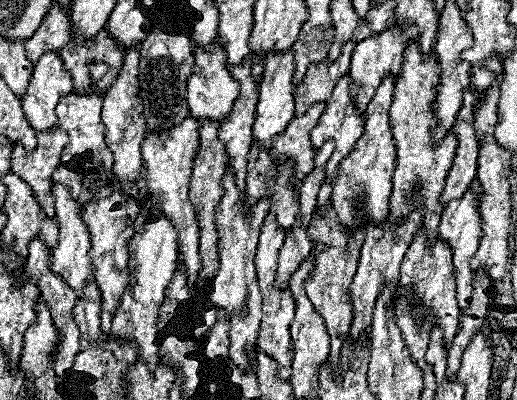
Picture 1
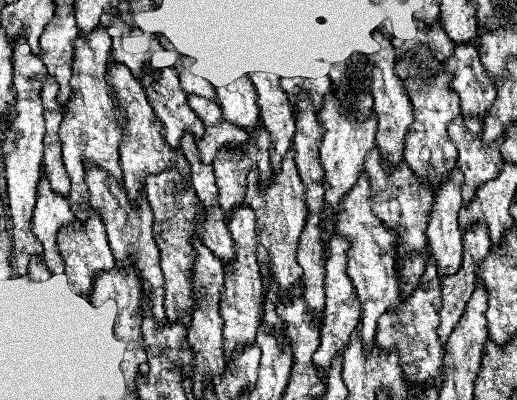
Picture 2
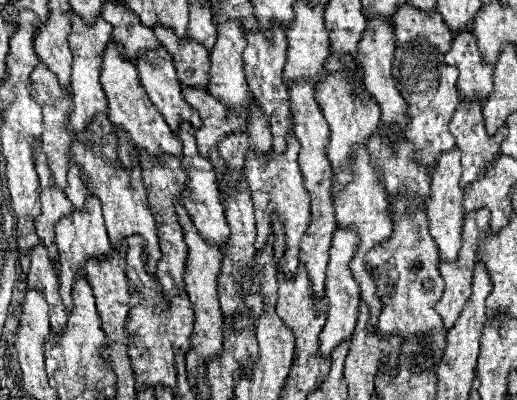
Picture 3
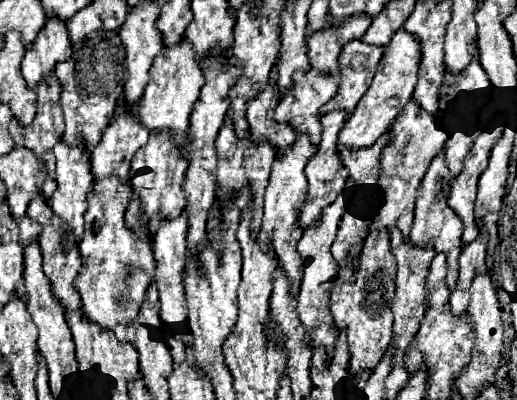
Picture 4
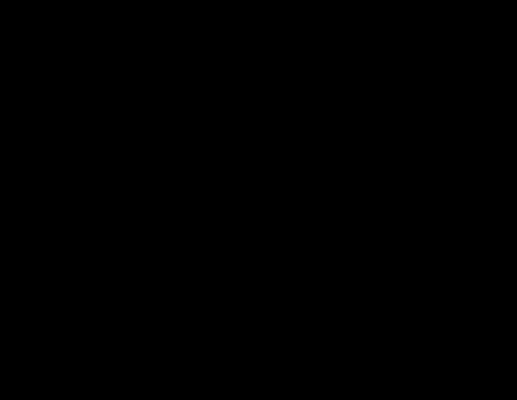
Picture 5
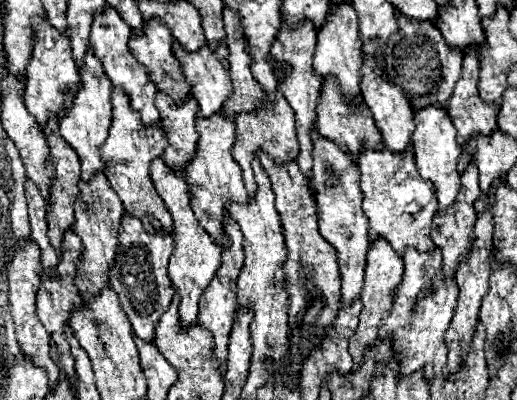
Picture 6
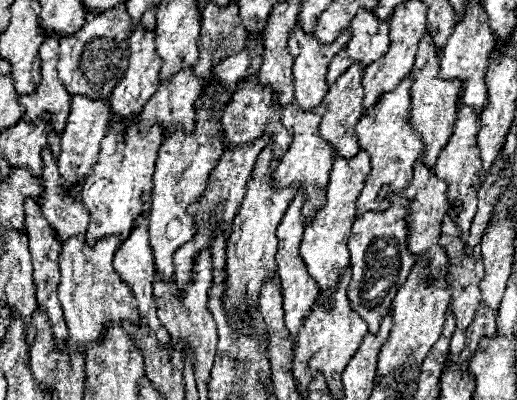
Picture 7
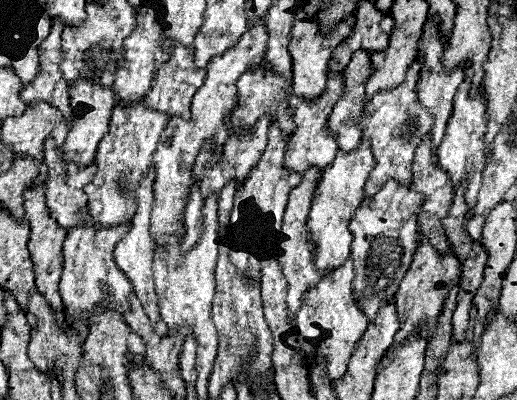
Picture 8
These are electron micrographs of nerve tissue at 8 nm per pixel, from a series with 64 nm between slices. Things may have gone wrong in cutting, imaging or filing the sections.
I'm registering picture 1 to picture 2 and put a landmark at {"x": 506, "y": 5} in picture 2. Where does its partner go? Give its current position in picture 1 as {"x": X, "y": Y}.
{"x": 10, "y": 5}

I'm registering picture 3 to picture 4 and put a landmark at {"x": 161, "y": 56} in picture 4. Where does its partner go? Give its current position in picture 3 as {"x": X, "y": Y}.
{"x": 355, "y": 56}

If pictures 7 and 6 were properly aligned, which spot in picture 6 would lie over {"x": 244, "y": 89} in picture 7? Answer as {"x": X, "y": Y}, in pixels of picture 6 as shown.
{"x": 272, "y": 89}

